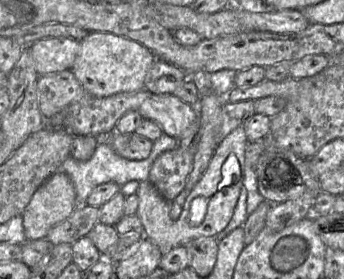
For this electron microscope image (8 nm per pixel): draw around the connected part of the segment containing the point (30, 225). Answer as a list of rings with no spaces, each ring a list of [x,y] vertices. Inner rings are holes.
[[[56,171],[34,192],[21,214],[25,239],[44,239],[52,227],[76,208],[73,182],[64,172]]]

